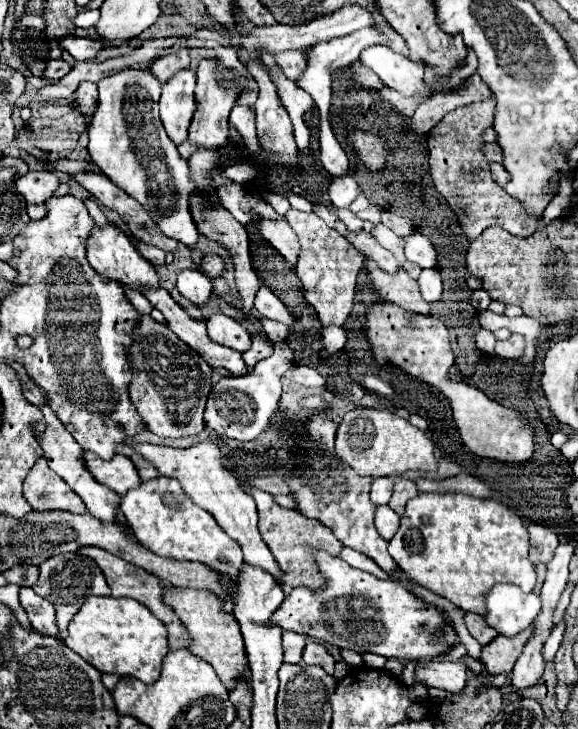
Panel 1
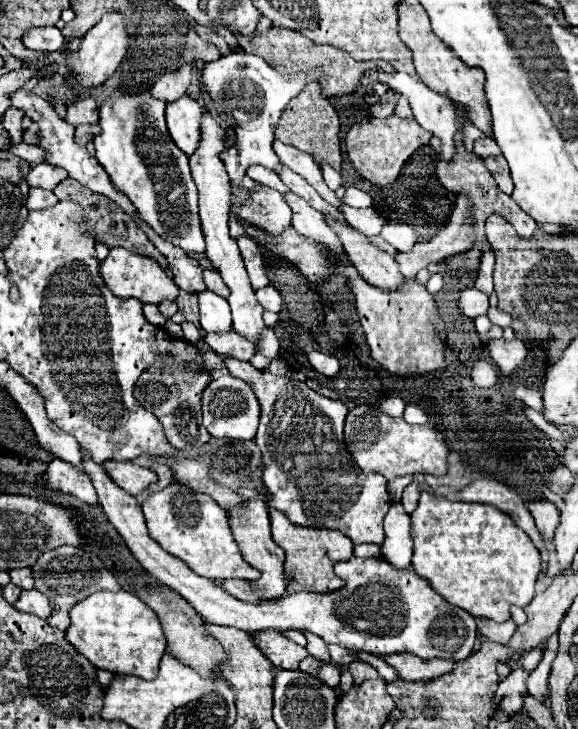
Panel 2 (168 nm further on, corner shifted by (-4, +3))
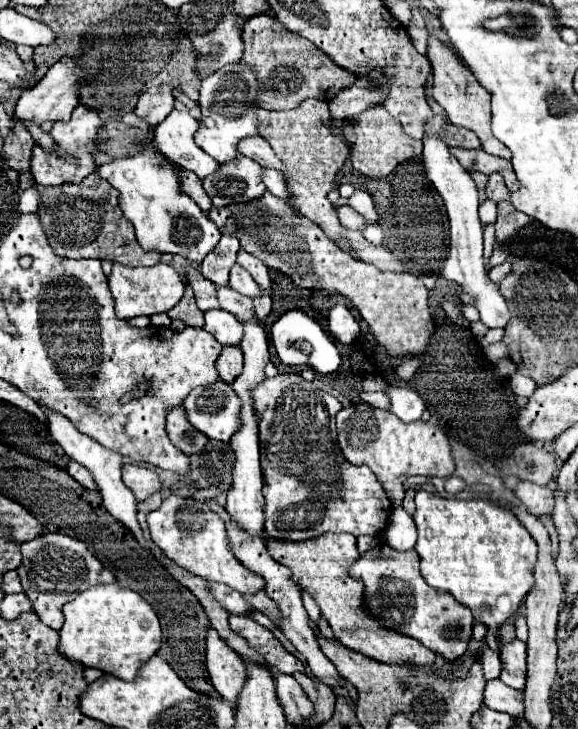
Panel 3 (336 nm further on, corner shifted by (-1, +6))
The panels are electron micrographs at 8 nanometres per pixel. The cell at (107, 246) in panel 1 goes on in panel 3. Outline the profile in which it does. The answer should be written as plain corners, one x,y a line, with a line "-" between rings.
120,262
112,264
112,272
108,276
108,286
116,302
116,316
118,318
134,318
134,316
152,316
158,312
168,312
184,294
184,282
180,274
168,264
156,264
152,268
146,266
124,266

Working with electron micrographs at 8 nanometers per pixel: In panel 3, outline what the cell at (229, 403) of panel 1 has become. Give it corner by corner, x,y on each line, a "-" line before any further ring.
216,380
208,386
198,386
184,398
188,422
202,434
214,440
230,442
230,438
240,430
240,408
242,400
224,380

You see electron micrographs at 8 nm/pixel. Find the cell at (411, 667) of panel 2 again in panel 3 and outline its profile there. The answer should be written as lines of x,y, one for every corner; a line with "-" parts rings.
328,532
302,542
282,542
276,538
268,538
266,546
268,554
276,562
292,570
292,580
296,582
296,586
306,590
316,600
316,604
322,610
322,616
328,620
328,624
334,630
334,636
342,646
384,664
424,668
436,662
436,654
432,650
420,646
420,642
416,642
414,638
386,630
382,624
378,624
362,610
364,586
360,586
360,580
348,576
348,564
352,564
358,558
356,538
352,534

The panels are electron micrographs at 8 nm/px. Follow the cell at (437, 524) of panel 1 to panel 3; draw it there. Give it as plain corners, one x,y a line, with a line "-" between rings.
424,490
416,492
416,512
414,522
418,526
418,542
416,552
420,556
420,572
424,580
440,590
448,592
456,598
456,602
464,604
472,610
474,618
487,626
485,640
490,649
499,653
495,633
512,614
520,608
522,600
534,586
534,564
536,564
536,542
528,534
528,530
518,522
518,518
504,506
486,500
456,500
442,498

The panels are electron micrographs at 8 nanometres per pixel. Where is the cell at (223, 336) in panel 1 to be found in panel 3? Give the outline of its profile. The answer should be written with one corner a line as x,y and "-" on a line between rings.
222,346
220,358
216,360
220,380
232,384
234,378
242,372
242,362
244,362
244,356
240,346

